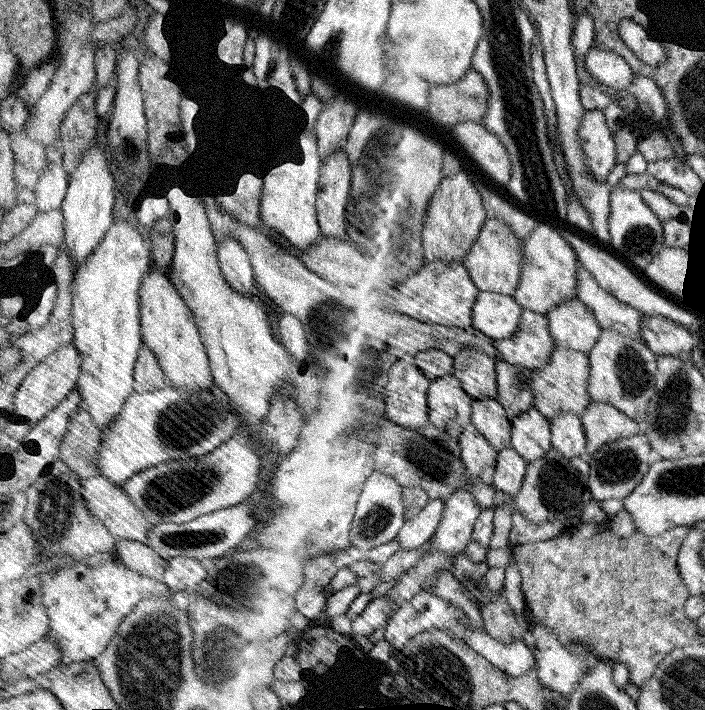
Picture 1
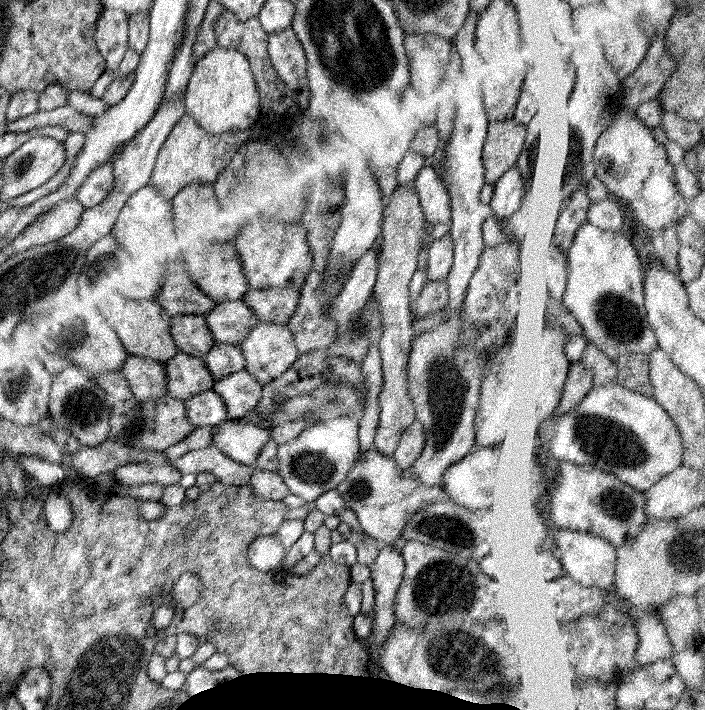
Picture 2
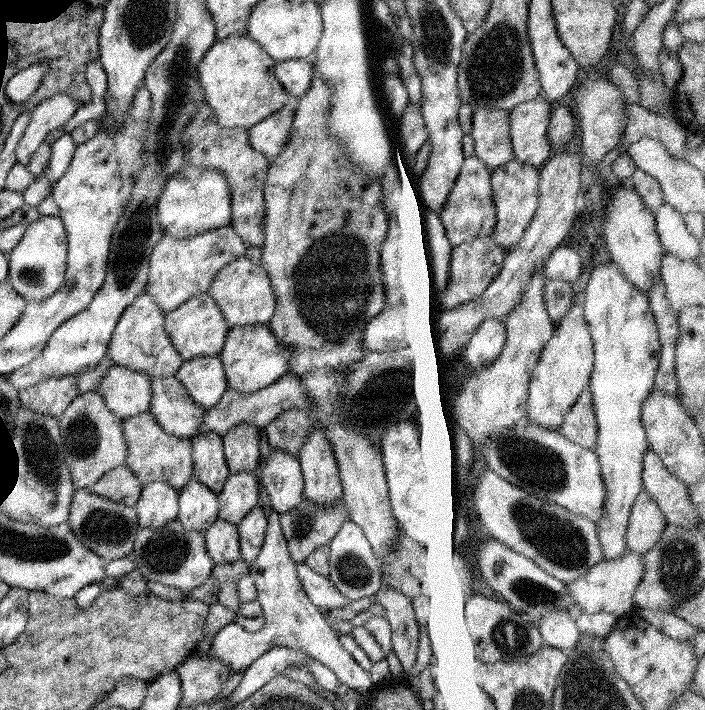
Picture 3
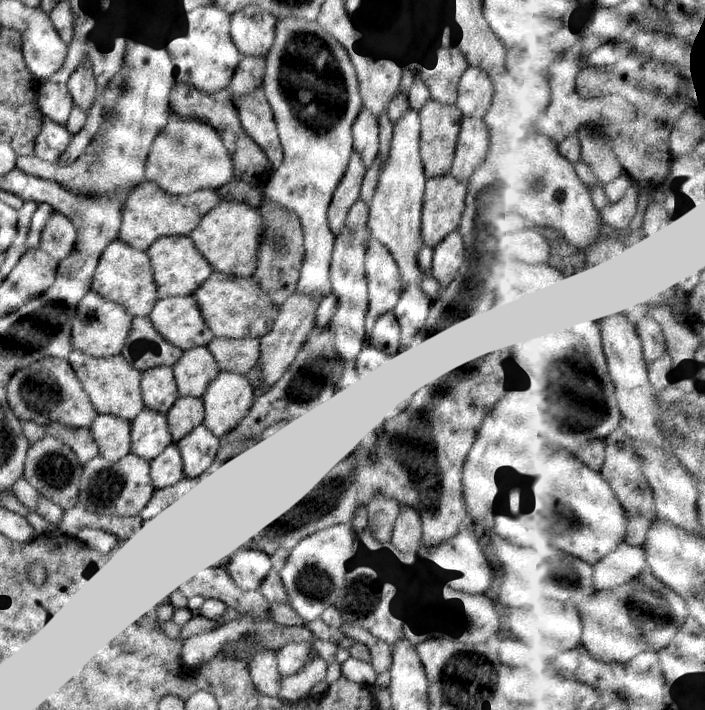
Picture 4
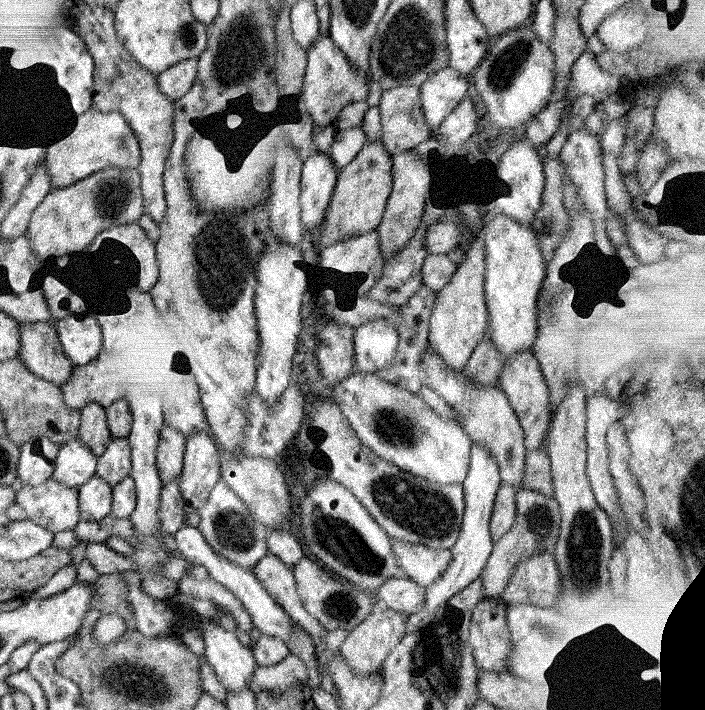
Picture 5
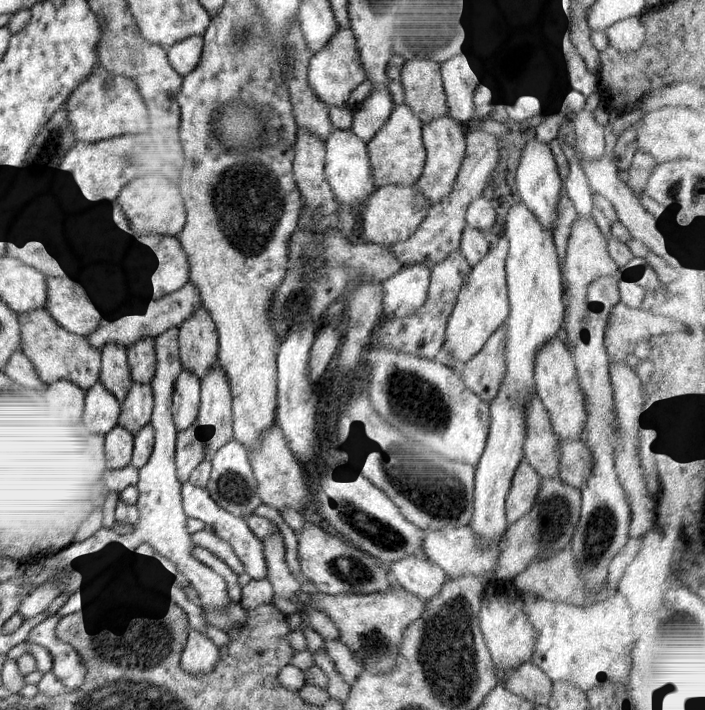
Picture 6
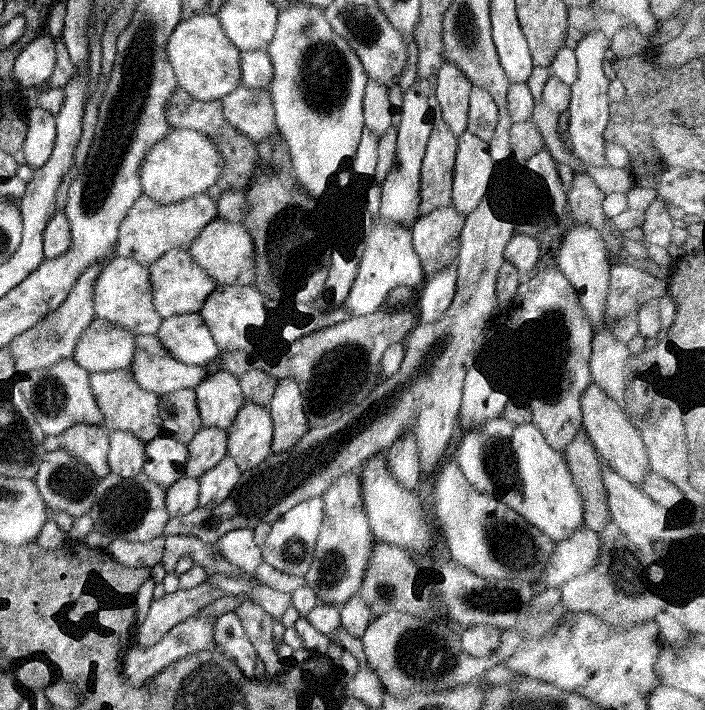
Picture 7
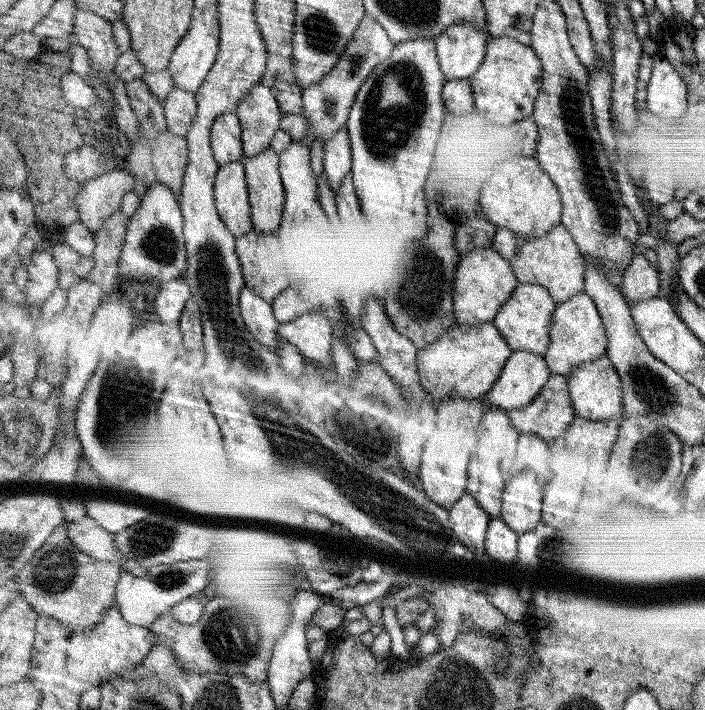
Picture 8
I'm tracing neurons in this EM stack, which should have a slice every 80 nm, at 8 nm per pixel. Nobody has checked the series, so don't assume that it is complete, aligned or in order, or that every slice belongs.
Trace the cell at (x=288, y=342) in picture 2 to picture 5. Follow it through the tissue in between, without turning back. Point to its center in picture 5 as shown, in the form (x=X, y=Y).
(x=170, y=450)

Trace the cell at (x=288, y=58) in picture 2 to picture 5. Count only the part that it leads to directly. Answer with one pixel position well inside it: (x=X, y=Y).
(x=177, y=82)

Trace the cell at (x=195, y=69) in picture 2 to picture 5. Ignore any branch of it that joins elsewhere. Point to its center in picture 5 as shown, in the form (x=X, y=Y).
(x=94, y=142)

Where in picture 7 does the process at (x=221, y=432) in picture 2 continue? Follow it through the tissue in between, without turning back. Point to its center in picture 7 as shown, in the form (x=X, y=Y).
(x=238, y=547)

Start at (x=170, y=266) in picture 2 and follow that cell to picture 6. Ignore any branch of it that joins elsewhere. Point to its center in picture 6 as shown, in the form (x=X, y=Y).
(x=70, y=308)

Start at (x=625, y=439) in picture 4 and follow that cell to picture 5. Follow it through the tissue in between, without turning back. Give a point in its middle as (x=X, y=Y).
(x=505, y=504)

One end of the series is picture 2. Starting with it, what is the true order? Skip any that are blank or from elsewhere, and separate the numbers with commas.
2, 4, 8, 7, 1, 3, 6, 5

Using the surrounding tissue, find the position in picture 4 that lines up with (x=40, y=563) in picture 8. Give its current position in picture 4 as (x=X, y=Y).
(x=655, y=593)

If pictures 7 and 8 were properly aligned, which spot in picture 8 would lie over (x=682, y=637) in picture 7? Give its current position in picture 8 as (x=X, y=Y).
(x=18, y=625)

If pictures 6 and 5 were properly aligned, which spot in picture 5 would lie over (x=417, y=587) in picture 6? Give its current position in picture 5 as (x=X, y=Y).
(x=403, y=615)

